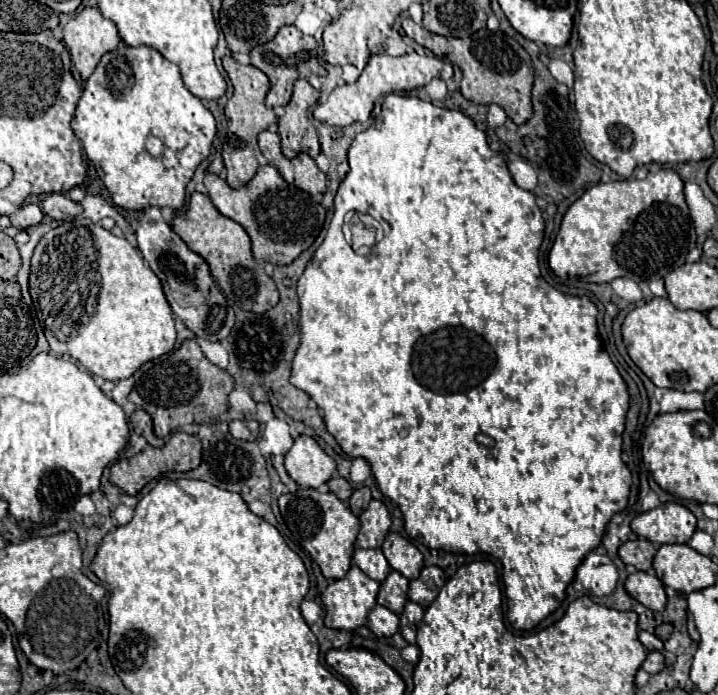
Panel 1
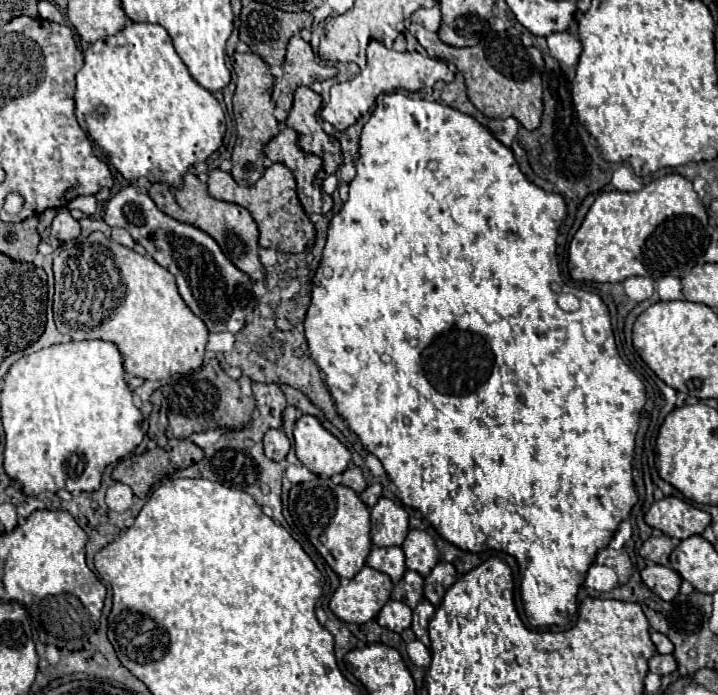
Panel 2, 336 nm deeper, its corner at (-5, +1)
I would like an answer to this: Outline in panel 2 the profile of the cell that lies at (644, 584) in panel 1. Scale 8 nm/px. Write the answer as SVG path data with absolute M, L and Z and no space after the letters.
M650 563L640 571L640 575L648 589L652 589L664 601L672 601L680 591L682 577L672 567Z

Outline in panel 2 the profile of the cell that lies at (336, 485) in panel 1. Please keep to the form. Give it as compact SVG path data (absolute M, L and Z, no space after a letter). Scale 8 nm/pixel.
M358 467L346 469L346 471L342 473L342 483L344 483L346 487L352 487L356 493L362 493L362 491L368 487L366 477L364 477L362 469L358 469Z

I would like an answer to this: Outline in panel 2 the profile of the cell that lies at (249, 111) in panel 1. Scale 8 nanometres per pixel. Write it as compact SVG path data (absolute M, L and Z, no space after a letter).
M234 53L232 65L236 71L236 91L234 91L234 117L236 117L236 145L232 151L232 177L238 185L254 185L264 173L264 147L278 135L278 121L274 117L274 103L270 99L270 89L274 77L268 65L256 53Z

